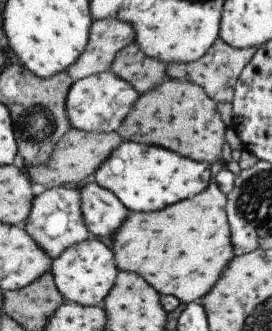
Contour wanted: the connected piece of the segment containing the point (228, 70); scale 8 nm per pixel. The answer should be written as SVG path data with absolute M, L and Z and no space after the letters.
M219 37L213 41L213 44L205 51L202 57L188 63L167 63L167 78L177 79L180 81L189 81L202 86L205 94L214 102L231 102L233 96L233 87L237 77L243 67L251 60L254 47L246 49L236 49L225 44Z

